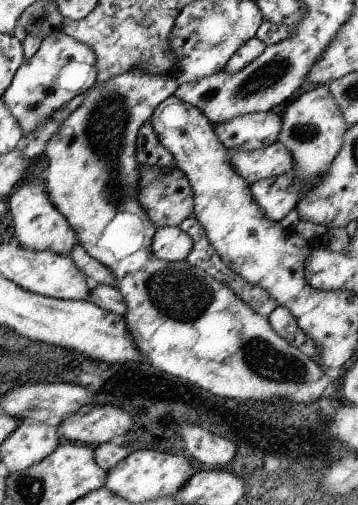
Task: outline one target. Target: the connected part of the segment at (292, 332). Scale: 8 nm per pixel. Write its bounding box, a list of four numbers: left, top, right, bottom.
[267,307,319,359]

